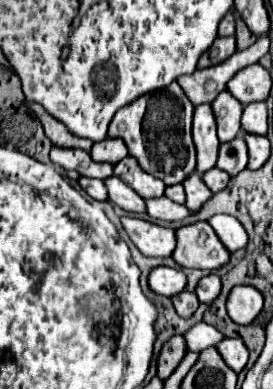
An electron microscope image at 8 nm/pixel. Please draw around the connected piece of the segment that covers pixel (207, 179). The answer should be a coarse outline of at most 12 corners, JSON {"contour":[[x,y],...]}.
{"contour":[[210,168],[202,176],[212,192],[220,192],[228,184],[228,174]]}

